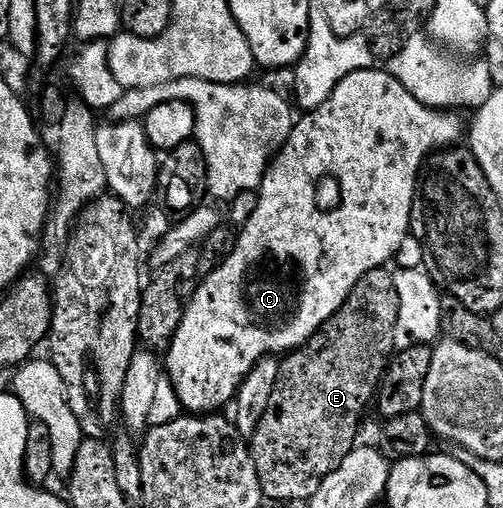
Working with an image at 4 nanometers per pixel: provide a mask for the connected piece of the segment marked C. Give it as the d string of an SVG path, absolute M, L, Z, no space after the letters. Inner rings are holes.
M374 68L351 72L351 76L339 80L335 92L331 92L331 96L323 104L319 104L319 108L301 116L305 118L298 117L296 119L294 128L290 132L290 138L286 140L285 146L269 163L268 170L259 187L255 213L251 215L251 220L247 220L245 226L240 227L231 253L200 279L197 291L193 294L193 299L189 301L189 307L185 309L183 320L167 351L167 357L169 357L169 362L167 358L167 378L172 382L182 407L190 415L212 415L221 410L220 406L227 405L228 407L237 397L237 392L245 378L261 358L284 356L299 349L304 342L311 340L311 336L315 336L315 332L323 323L331 320L331 316L335 312L339 312L339 308L345 303L347 296L351 296L355 284L359 280L363 280L363 276L367 276L367 272L388 267L390 265L388 262L392 263L396 259L403 240L410 237L411 234L411 208L417 195L419 175L422 173L429 155L438 148L449 148L460 143L457 142L460 138L462 141L461 122L455 115L457 114L448 109L433 109L424 106L411 96L411 92L388 69Z

